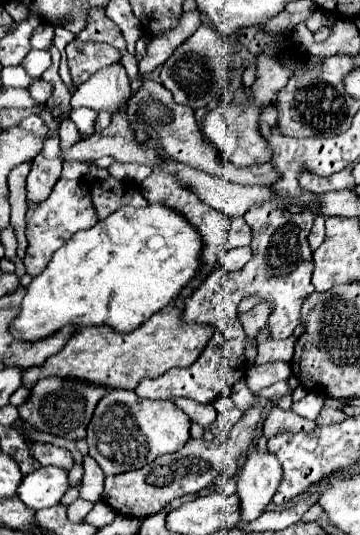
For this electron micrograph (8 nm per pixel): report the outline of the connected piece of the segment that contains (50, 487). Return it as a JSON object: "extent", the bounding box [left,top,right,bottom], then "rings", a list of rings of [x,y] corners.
{"extent":[17,466,67,510],"rings":[[[47,466],[23,476],[17,498],[31,510],[43,510],[59,504],[67,488],[67,472],[55,466]]]}

